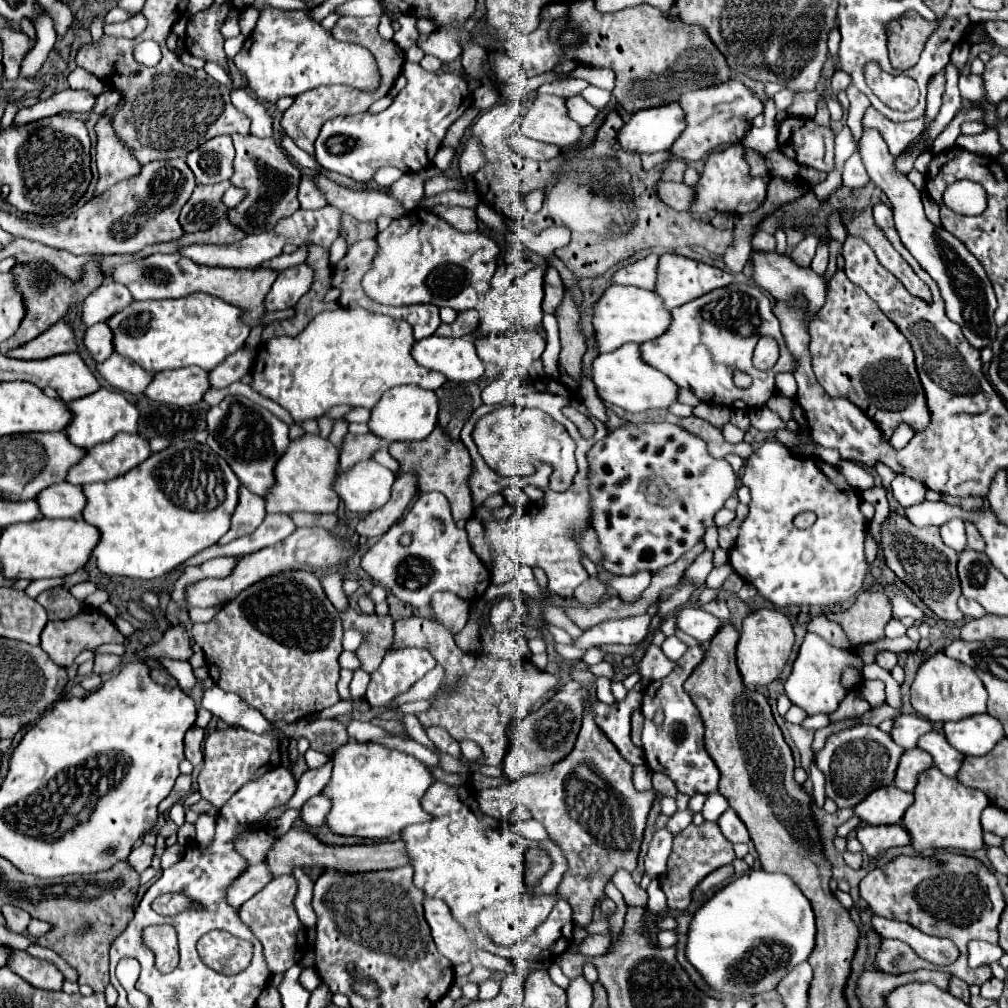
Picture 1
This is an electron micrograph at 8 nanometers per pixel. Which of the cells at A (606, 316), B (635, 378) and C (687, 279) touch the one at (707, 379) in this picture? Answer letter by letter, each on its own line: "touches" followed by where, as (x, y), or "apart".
A: touches (659, 335)
B: touches (656, 369)
C: touches (702, 295)

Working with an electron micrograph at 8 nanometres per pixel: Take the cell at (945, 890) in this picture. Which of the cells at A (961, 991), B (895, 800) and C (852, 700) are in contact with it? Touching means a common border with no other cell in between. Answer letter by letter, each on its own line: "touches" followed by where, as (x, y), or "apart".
A: touches (961, 979)
B: apart
C: apart

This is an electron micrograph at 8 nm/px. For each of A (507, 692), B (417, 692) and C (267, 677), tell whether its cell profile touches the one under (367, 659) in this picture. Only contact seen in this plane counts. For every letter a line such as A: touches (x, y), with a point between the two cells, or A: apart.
A: touches (392, 636)
B: apart
C: touches (340, 619)

